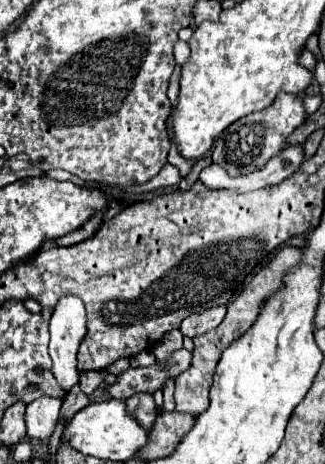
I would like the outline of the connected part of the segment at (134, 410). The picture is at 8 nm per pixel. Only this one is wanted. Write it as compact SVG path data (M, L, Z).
M132 395L126 401L126 407L144 429L148 429L158 415L156 407L154 407L154 397L150 397L150 395Z

